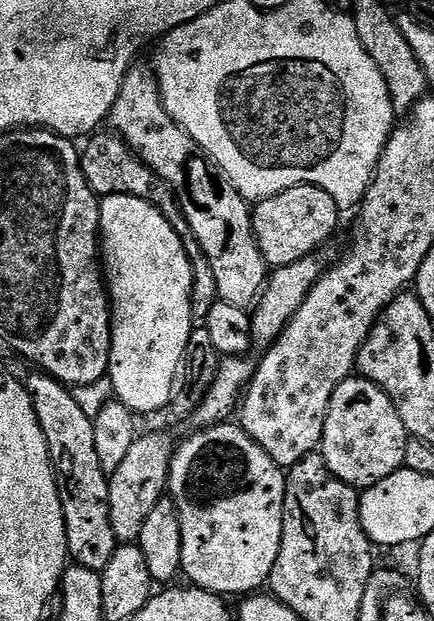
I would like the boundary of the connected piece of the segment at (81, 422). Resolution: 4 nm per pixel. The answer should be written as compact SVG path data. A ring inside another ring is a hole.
M34 373L31 379L25 380L26 391L32 397L32 405L36 409L36 417L40 421L40 429L44 429L44 437L48 441L50 460L54 463L54 475L58 479L58 492L64 509L64 525L66 526L66 548L71 560L80 567L101 572L107 567L112 553L118 546L112 529L112 517L108 503L110 481L105 469L100 465L100 457L96 457L96 437L94 436L94 421L91 412L86 412L78 404L73 390L65 383L45 373Z

